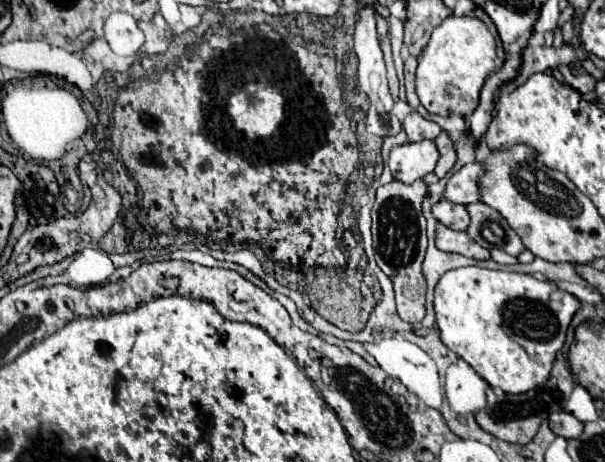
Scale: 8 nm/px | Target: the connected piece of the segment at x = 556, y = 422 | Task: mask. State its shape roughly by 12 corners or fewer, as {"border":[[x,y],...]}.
{"border":[[564,410],[550,414],[548,424],[566,440],[582,434],[582,422]]}

